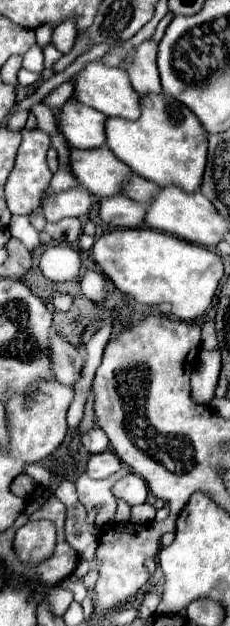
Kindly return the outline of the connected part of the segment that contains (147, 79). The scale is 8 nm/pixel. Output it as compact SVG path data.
M152 39L138 45L134 53L134 61L126 69L130 75L130 83L140 95L162 93L162 85L156 69L156 49L158 49L158 43L154 43Z

